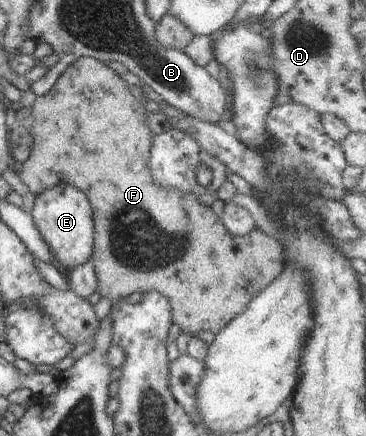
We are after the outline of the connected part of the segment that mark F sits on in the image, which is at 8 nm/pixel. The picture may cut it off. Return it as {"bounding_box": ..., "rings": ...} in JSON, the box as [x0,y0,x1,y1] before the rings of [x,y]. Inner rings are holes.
{"bounding_box":[18,57,285,336],"rings":[[[82,57],[74,64],[71,64],[59,76],[48,93],[36,97],[34,104],[25,112],[24,117],[33,138],[33,144],[30,155],[22,163],[22,171],[18,173],[18,176],[20,176],[22,182],[28,186],[30,191],[36,195],[44,189],[50,188],[52,184],[57,185],[63,182],[75,186],[86,195],[93,210],[95,224],[94,246],[90,259],[98,281],[97,290],[100,296],[108,298],[114,304],[122,298],[128,298],[135,291],[157,291],[169,300],[173,323],[178,324],[181,331],[183,330],[191,336],[194,336],[194,334],[196,336],[200,330],[210,330],[210,332],[218,334],[235,316],[242,314],[248,308],[250,301],[257,294],[260,294],[274,279],[280,276],[280,273],[285,268],[283,248],[278,240],[258,228],[244,236],[232,236],[214,211],[205,204],[199,203],[197,195],[194,193],[183,193],[173,188],[160,188],[154,180],[149,167],[149,154],[154,134],[148,128],[146,116],[145,106],[139,99],[134,97],[131,86],[118,73],[115,73],[108,64],[101,60],[92,57]]]}

